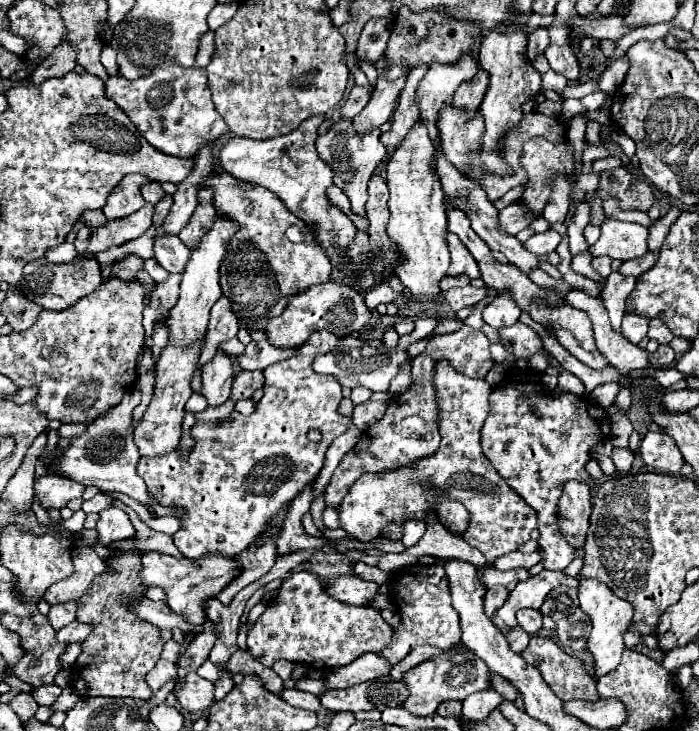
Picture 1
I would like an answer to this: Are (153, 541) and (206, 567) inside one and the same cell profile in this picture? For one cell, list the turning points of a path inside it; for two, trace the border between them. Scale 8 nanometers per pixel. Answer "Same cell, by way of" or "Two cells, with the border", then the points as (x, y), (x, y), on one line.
Two cells, with the border (140, 552), (155, 551), (158, 553), (163, 553), (163, 555), (171, 555), (171, 557), (177, 557), (177, 559), (184, 558)

